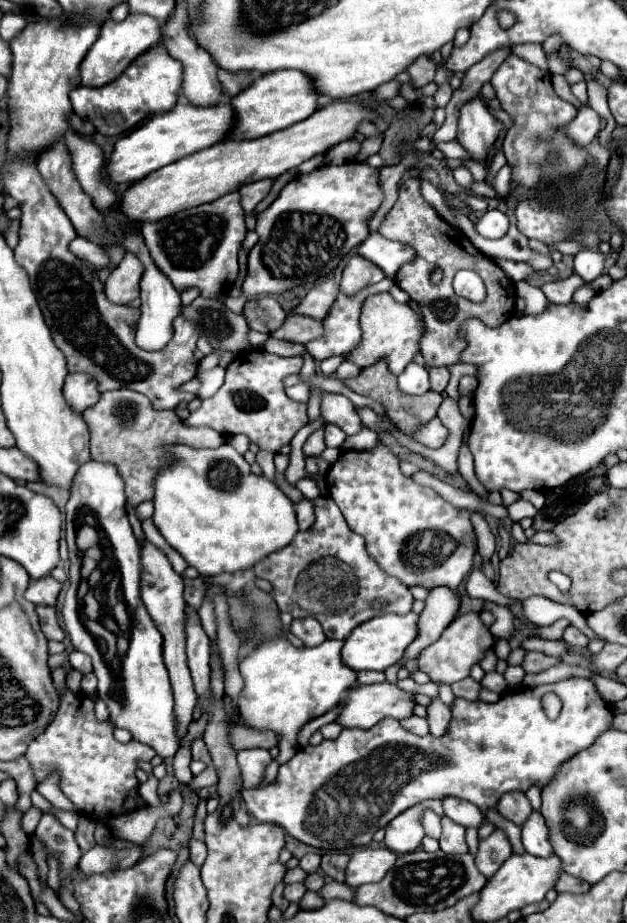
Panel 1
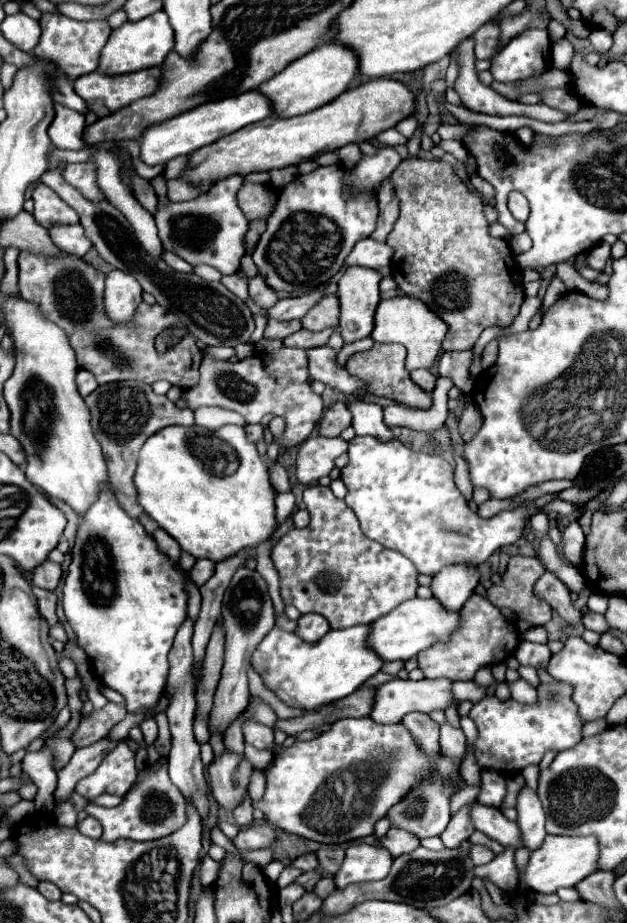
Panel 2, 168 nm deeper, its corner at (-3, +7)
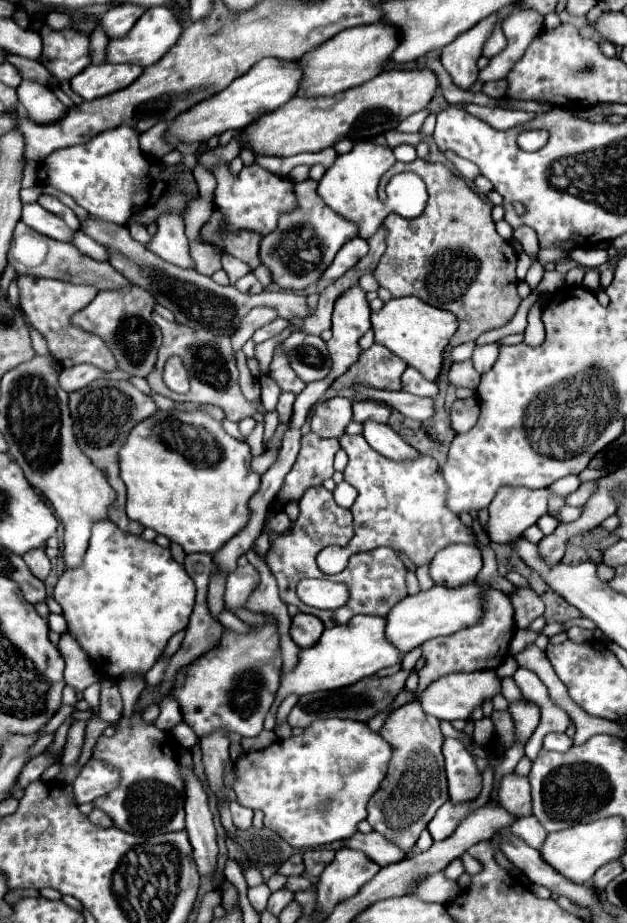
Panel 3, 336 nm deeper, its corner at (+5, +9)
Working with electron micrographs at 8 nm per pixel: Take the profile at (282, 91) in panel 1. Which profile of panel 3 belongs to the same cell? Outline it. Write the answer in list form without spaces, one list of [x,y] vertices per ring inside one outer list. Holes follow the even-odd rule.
[[[374,23],[360,25],[340,35],[332,37],[324,47],[316,47],[312,53],[306,53],[300,59],[304,67],[304,81],[300,83],[300,97],[316,97],[316,95],[336,95],[350,87],[362,85],[382,73],[384,65],[390,61],[392,51],[398,47],[398,31],[390,23]]]

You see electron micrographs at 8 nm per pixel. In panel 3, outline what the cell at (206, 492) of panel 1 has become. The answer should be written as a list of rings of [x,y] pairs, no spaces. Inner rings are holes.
[[[162,411],[142,419],[128,433],[126,443],[118,451],[120,477],[128,489],[126,513],[132,521],[154,529],[156,533],[178,543],[186,553],[214,555],[228,539],[242,531],[250,519],[248,501],[260,487],[260,475],[250,469],[250,447],[230,437],[220,421],[204,411]]]

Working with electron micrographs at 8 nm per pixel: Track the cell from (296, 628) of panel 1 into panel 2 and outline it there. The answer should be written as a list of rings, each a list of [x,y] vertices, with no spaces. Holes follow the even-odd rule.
[[[306,613],[298,619],[298,629],[296,629],[296,635],[302,637],[304,641],[310,641],[310,643],[316,643],[320,637],[324,637],[326,633],[330,631],[330,625],[324,617],[320,615],[312,615],[312,613]]]

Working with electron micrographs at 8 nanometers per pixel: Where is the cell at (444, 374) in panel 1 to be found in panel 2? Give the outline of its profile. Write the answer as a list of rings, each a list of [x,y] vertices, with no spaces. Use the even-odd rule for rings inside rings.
[[[454,351],[454,353],[442,353],[438,357],[438,373],[442,377],[452,379],[452,383],[462,391],[462,393],[472,393],[474,381],[468,373],[472,359],[472,351]]]

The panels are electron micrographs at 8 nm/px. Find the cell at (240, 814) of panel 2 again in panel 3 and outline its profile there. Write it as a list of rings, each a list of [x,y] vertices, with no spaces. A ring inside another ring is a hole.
[[[232,801],[230,803],[230,811],[232,811],[232,821],[234,821],[234,825],[238,829],[244,831],[244,829],[252,827],[252,811],[248,807],[242,807],[236,801]]]

